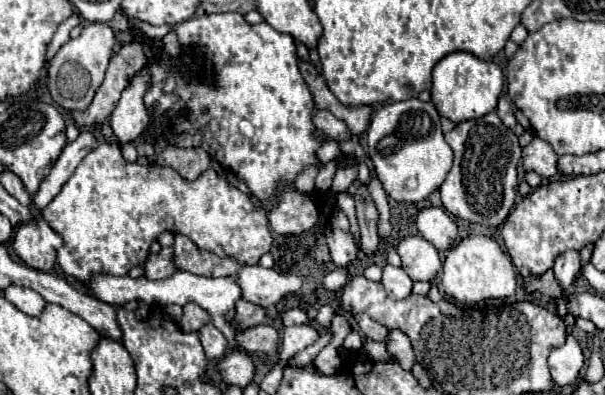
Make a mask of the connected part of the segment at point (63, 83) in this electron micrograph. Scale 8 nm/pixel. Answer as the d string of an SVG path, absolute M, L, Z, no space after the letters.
M93 22L83 28L81 36L61 46L55 58L49 62L49 92L53 100L65 110L85 110L93 100L95 90L101 86L107 64L113 56L115 34L107 24Z

